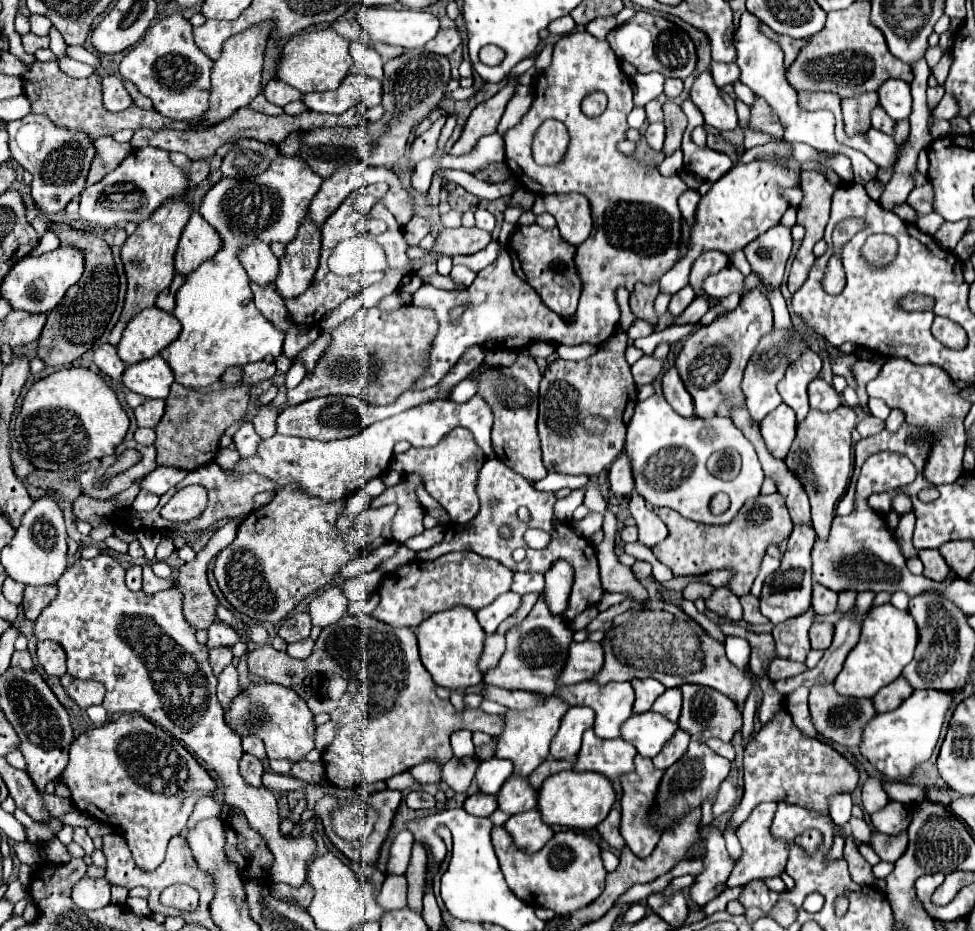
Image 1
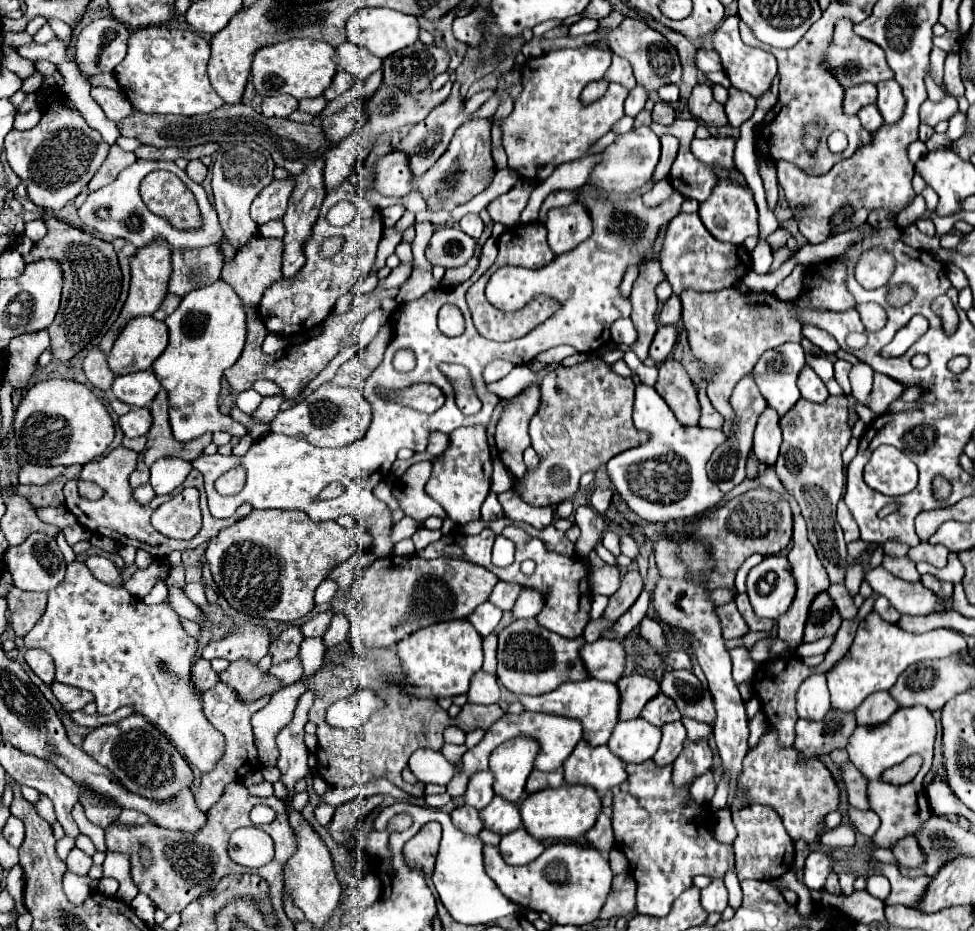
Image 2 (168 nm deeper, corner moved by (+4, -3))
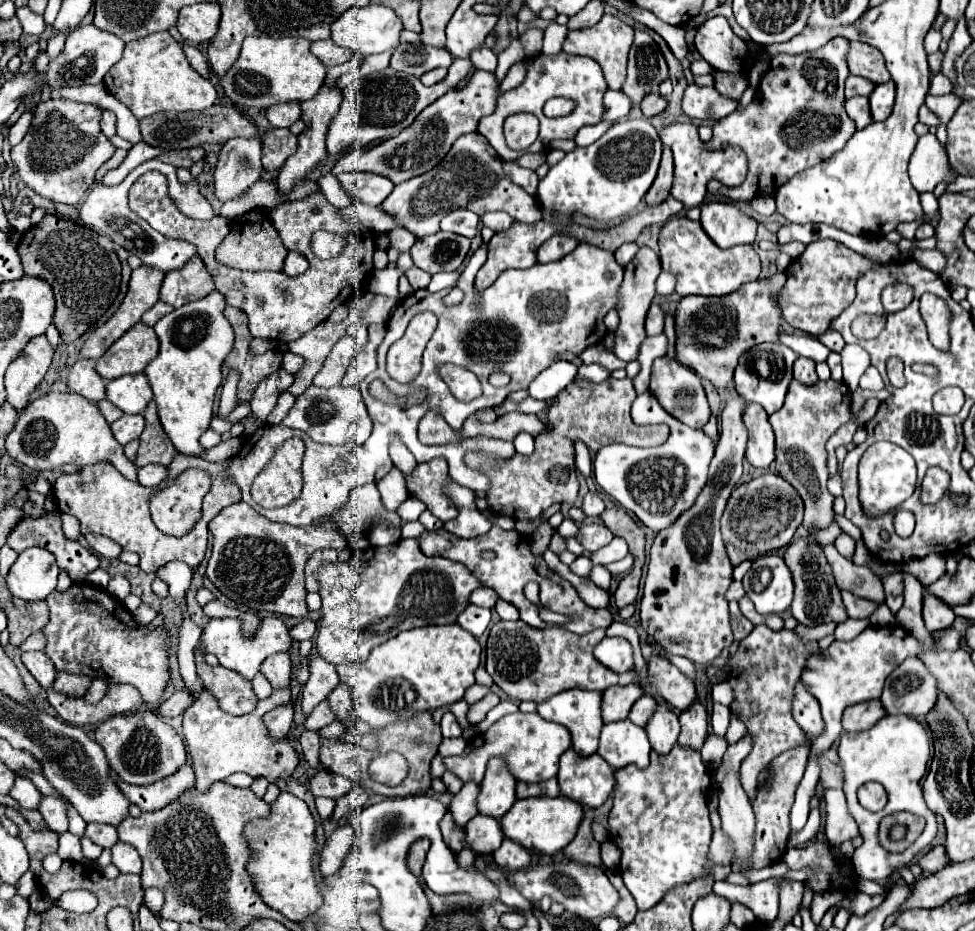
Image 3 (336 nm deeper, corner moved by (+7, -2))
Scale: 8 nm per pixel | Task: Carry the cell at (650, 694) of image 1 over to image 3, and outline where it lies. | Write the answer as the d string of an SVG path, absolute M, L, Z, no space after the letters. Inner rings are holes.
M629 684L629 686L611 686L603 692L603 700L601 700L601 716L603 722L617 722L617 720L625 720L631 706L635 704L635 700L641 696L641 688L637 684Z

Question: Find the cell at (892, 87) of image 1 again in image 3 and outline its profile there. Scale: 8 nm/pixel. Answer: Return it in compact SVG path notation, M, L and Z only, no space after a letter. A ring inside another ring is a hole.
M883 82L877 84L875 90L869 96L871 102L871 116L873 120L885 120L891 110L893 110L893 102L895 102L895 82Z

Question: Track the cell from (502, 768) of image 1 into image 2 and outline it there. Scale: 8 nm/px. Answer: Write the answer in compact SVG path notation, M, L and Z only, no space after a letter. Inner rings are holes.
M490 769L486 771L478 771L470 777L470 783L468 783L468 791L464 793L464 799L468 805L476 807L476 809L484 809L492 797L494 797L494 773Z

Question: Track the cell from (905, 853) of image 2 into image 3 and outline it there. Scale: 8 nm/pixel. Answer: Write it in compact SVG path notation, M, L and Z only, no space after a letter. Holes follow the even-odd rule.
M933 846L927 854L923 854L921 856L921 860L919 860L919 864L921 864L921 868L923 870L929 870L929 872L939 872L939 870L943 870L945 866L949 866L951 862L949 862L949 858L945 858L947 854L945 854L945 846Z

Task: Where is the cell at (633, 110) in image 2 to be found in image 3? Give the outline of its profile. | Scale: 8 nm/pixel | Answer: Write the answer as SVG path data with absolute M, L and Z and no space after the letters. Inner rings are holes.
M607 90L605 92L603 106L605 106L603 120L611 120L611 122L625 118L629 114L629 110L631 110L629 98L625 98L625 94L621 94L617 90Z

